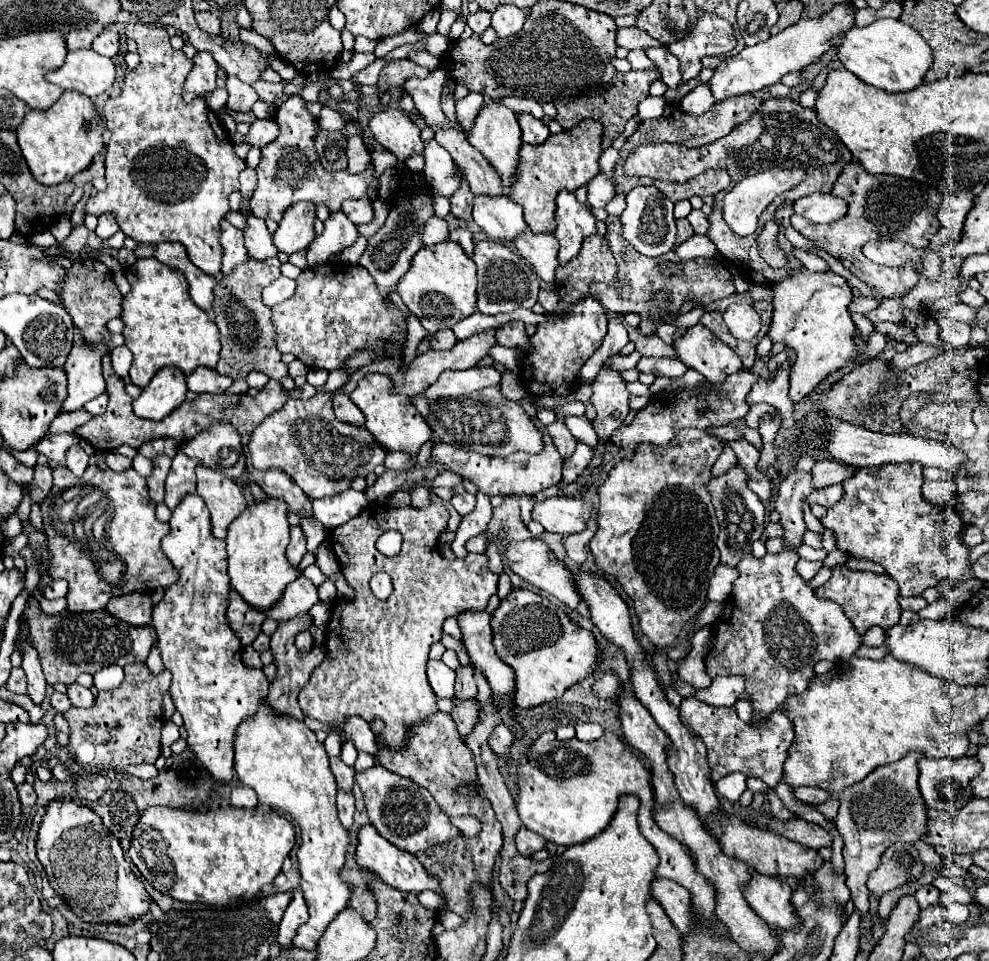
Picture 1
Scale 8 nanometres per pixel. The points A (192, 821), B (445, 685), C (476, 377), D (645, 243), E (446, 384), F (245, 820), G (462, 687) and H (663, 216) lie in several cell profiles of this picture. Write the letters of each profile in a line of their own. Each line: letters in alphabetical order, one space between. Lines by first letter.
A F
B
C E
D H
G

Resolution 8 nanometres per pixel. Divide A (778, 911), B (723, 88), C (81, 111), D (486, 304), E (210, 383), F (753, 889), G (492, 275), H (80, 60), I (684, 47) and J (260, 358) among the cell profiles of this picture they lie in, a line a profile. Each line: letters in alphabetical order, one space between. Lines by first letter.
A F
B
C
D G
E
H
I
J

